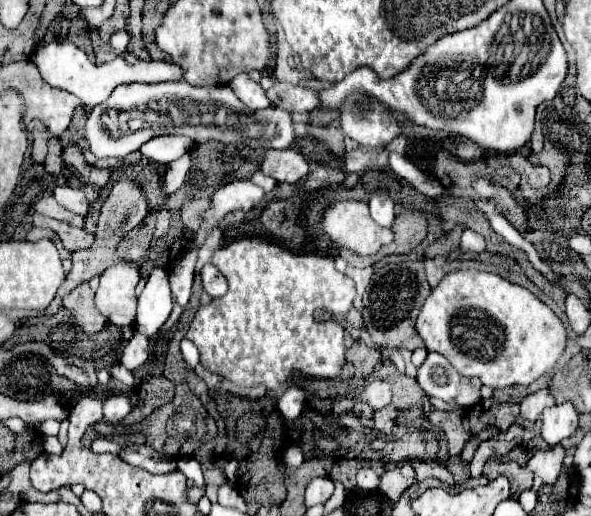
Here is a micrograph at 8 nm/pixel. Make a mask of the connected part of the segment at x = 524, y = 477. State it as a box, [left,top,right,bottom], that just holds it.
[503,461,533,497]

